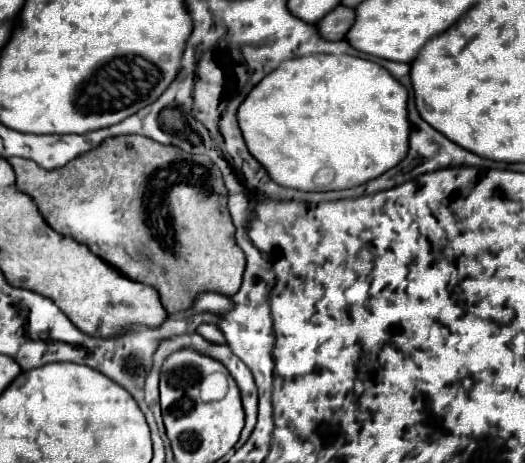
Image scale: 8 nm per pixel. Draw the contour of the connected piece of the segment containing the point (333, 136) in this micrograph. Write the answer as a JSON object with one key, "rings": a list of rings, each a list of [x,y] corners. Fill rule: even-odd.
{"rings":[[[309,54],[309,56],[299,56],[293,60],[287,60],[285,64],[279,64],[269,76],[265,76],[241,102],[239,110],[237,110],[237,122],[241,128],[241,134],[245,138],[247,150],[251,152],[251,156],[255,156],[259,160],[259,164],[265,168],[265,172],[269,172],[271,180],[275,184],[283,184],[285,188],[295,188],[303,192],[343,190],[365,184],[377,176],[381,176],[383,172],[387,172],[389,168],[397,166],[407,150],[409,150],[409,120],[407,120],[407,90],[379,64],[365,60],[365,58],[357,58],[357,56],[347,56],[347,54]],[[322,174],[333,174],[333,182],[325,183],[319,180]]]}

